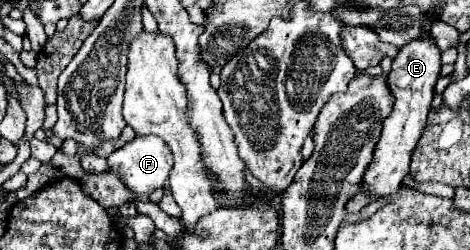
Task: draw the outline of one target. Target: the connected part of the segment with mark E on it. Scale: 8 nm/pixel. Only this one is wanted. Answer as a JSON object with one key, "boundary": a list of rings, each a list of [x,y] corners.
{"boundary":[[[423,37],[423,41],[407,43],[393,59],[393,67],[391,73],[387,75],[387,83],[395,97],[395,105],[391,115],[383,123],[383,133],[375,147],[373,163],[365,171],[363,187],[361,187],[363,193],[373,197],[393,195],[399,189],[403,177],[409,173],[411,153],[425,129],[433,101],[433,87],[439,79],[439,71],[441,71],[441,51],[429,37]]]}

